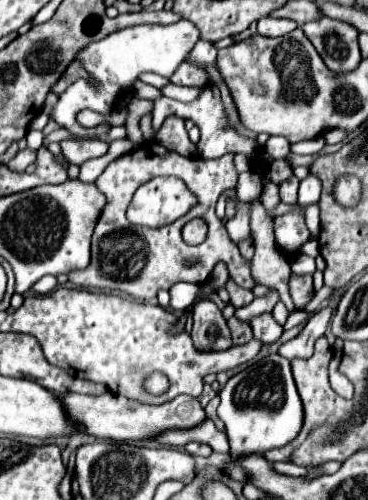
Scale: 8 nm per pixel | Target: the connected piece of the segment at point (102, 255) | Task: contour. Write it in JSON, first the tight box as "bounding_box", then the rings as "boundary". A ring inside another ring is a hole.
{"bounding_box":[68,141,256,301],"boundary":[[[146,141],[140,147],[132,149],[130,153],[114,159],[96,179],[96,187],[106,195],[106,207],[102,209],[102,215],[92,235],[92,261],[84,271],[72,271],[68,275],[70,283],[74,283],[76,287],[118,289],[136,299],[150,301],[156,297],[158,289],[170,289],[178,281],[204,283],[212,273],[212,267],[218,261],[224,261],[237,285],[244,289],[254,289],[256,281],[250,271],[250,261],[246,261],[240,255],[236,243],[232,243],[232,239],[228,237],[224,223],[214,213],[218,197],[228,189],[236,189],[236,183],[238,183],[238,171],[234,167],[234,153],[218,159],[184,157],[178,155],[176,151],[166,151],[166,147],[162,147],[158,141]],[[158,175],[180,177],[186,183],[186,187],[198,197],[198,205],[188,215],[166,227],[150,229],[130,225],[130,221],[126,219],[126,207],[130,197],[140,185]],[[196,217],[210,219],[210,233],[206,235],[204,243],[190,247],[182,239],[182,227]],[[186,259],[196,259],[196,263],[192,267],[186,267],[184,265]]]}

